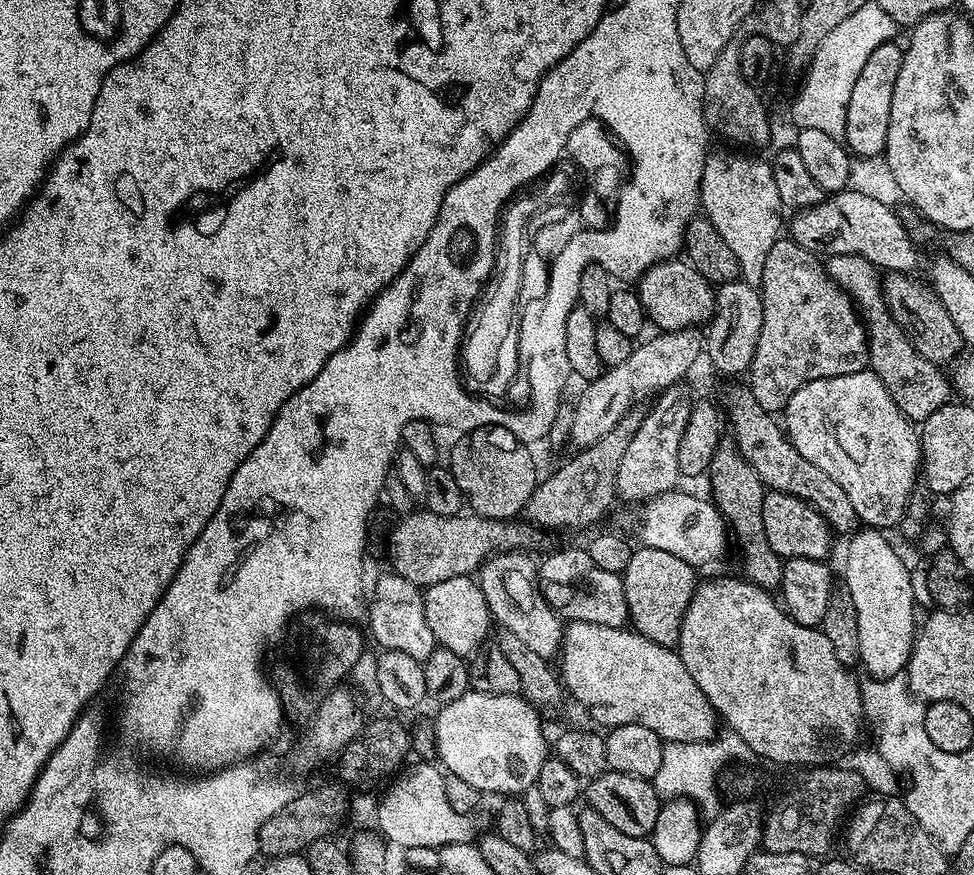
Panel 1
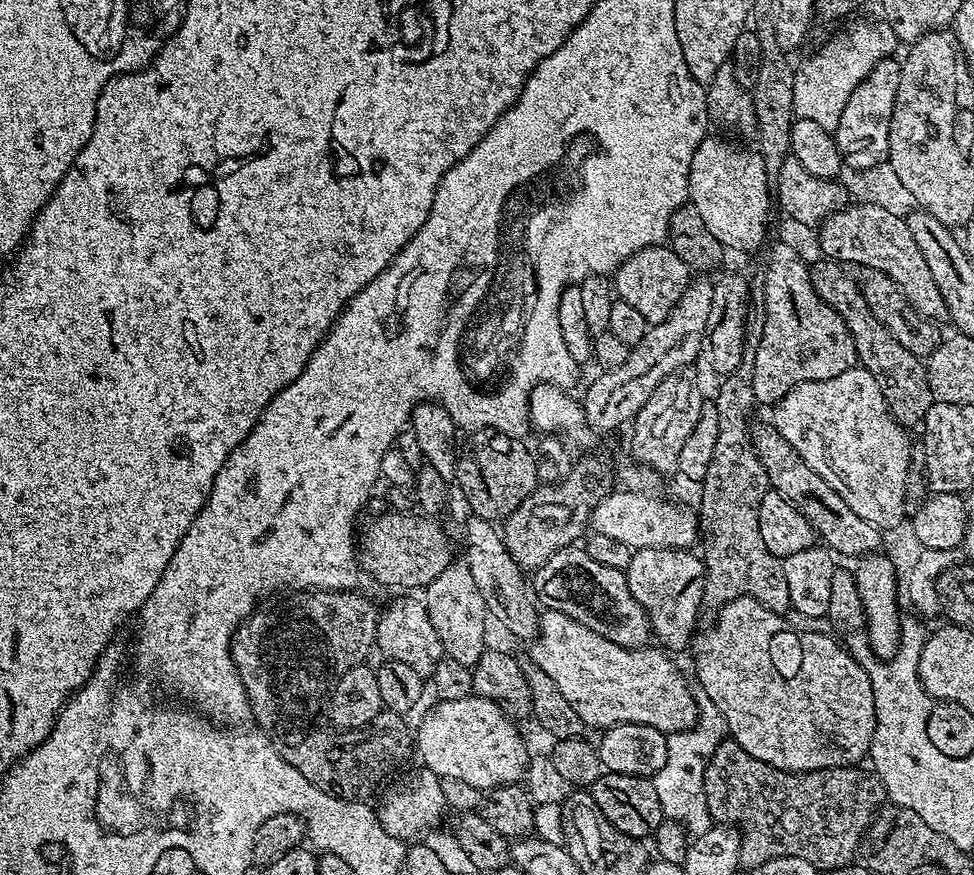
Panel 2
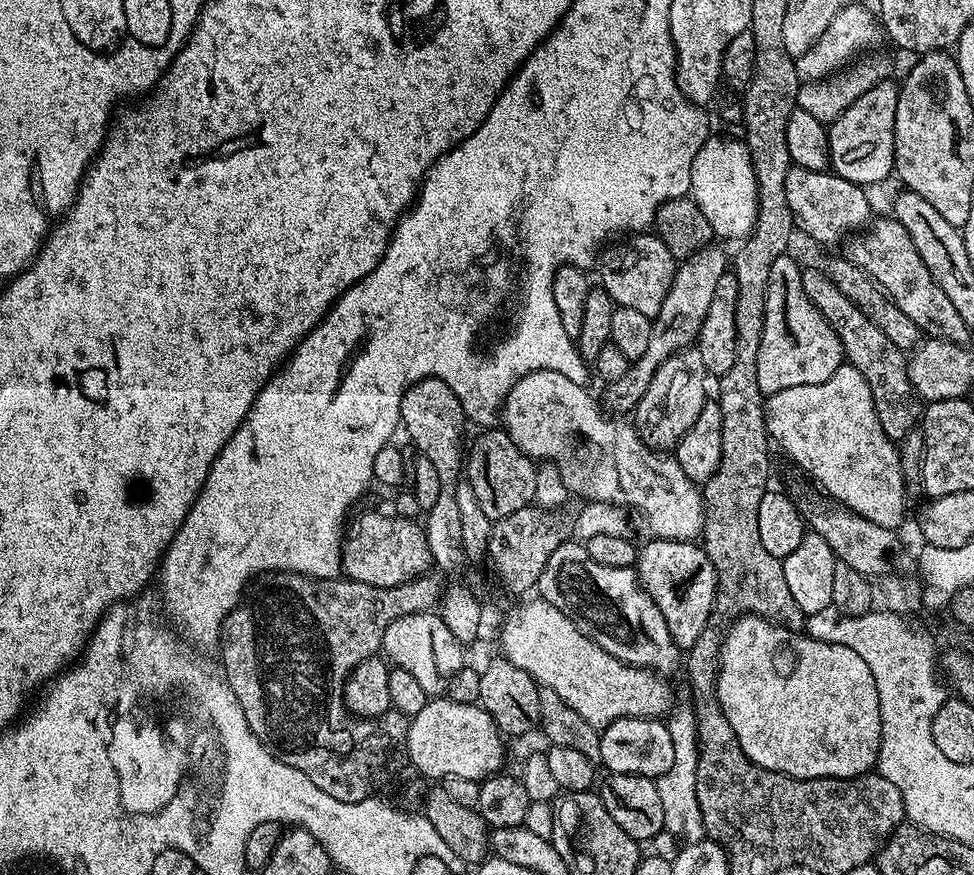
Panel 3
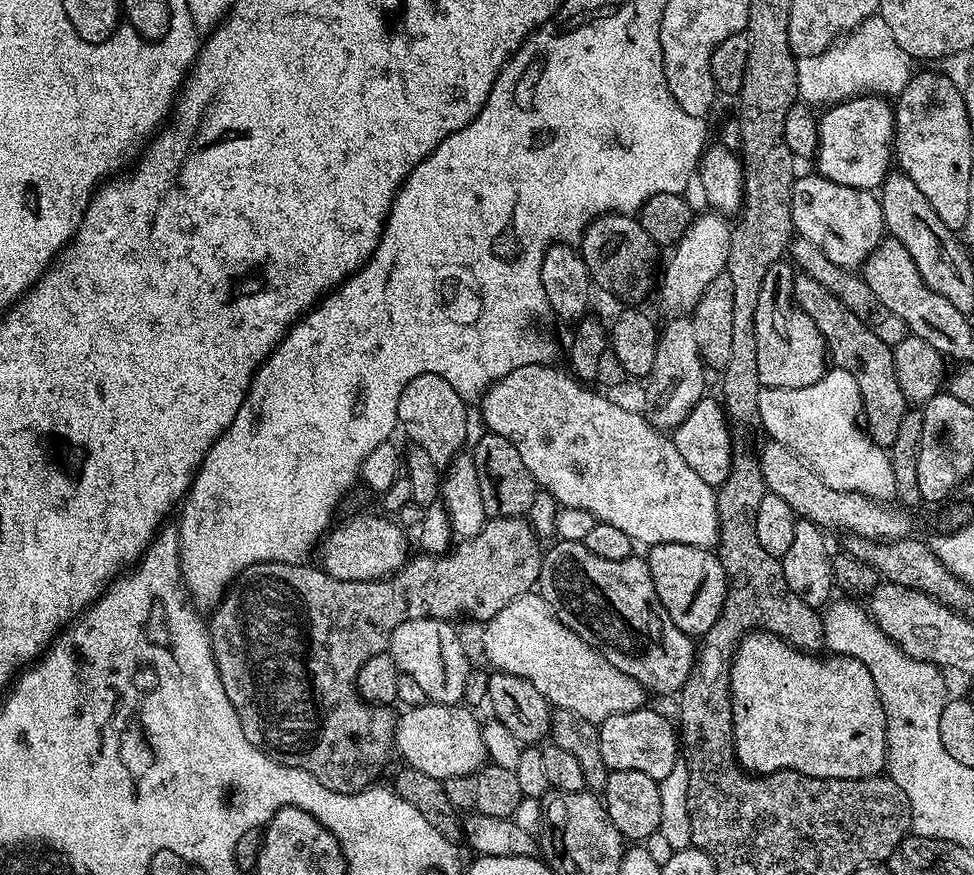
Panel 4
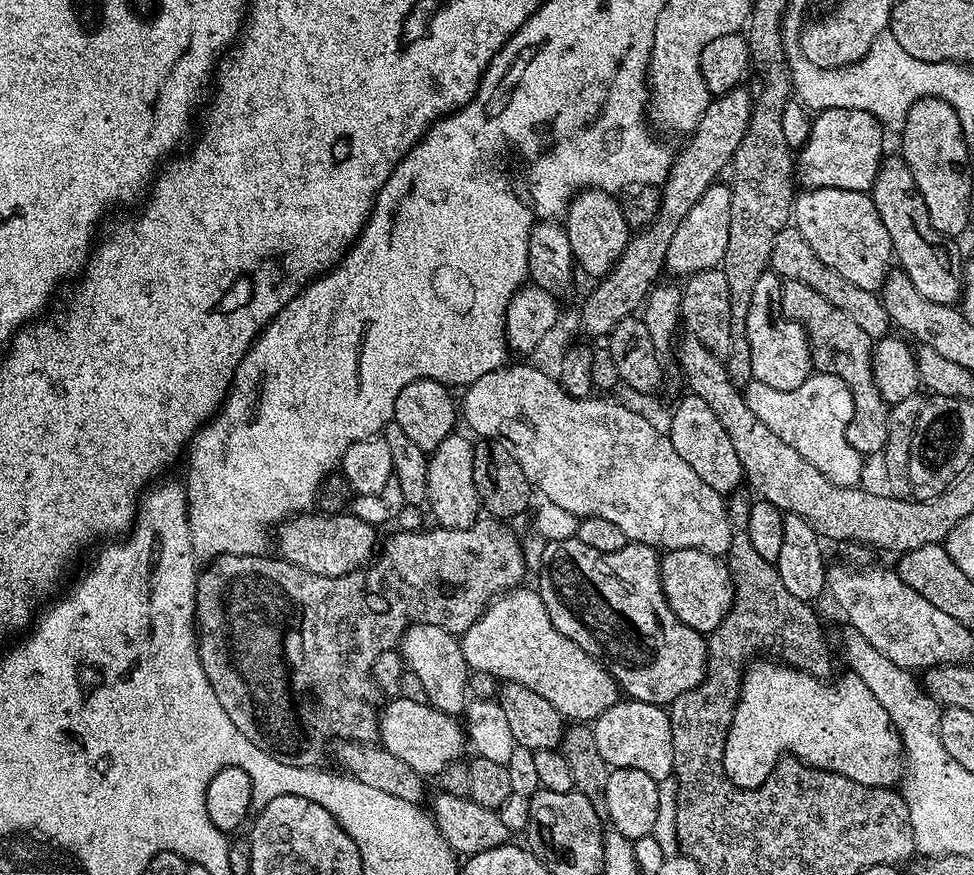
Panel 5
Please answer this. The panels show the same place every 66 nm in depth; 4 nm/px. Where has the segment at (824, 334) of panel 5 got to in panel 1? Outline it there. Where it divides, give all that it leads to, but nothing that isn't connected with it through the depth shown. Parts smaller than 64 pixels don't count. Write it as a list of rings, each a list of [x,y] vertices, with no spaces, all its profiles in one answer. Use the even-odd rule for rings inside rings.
[[[830,256],[826,260],[826,271],[828,277],[834,280],[845,294],[852,297],[868,334],[868,368],[880,379],[882,386],[886,386],[886,390],[890,394],[890,398],[894,398],[898,410],[902,410],[902,414],[906,414],[908,420],[922,422],[926,418],[930,418],[930,414],[934,414],[934,410],[949,403],[954,389],[945,369],[939,364],[922,358],[922,354],[918,354],[918,350],[910,342],[908,335],[898,326],[898,322],[894,322],[894,318],[886,306],[881,269],[875,268],[869,260],[861,256]]]

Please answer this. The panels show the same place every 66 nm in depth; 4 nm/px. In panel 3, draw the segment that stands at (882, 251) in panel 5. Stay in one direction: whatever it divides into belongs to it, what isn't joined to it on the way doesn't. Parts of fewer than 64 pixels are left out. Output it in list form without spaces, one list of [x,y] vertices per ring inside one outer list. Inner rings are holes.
[[[794,166],[786,174],[786,202],[790,202],[793,225],[820,244],[836,244],[859,233],[869,223],[873,213],[864,192],[867,191],[861,185],[831,170],[819,172]]]

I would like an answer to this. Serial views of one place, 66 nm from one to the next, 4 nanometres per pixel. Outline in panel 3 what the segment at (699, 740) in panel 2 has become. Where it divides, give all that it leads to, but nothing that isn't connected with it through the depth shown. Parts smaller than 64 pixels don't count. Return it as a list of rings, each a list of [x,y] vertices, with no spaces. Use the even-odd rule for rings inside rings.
[[[691,703],[673,707],[666,723],[670,738],[674,742],[674,766],[666,774],[655,777],[658,798],[662,798],[662,818],[664,831],[674,836],[681,845],[693,844],[705,839],[702,812],[698,806],[696,793],[696,771],[700,757],[700,742],[696,738],[696,709]]]

